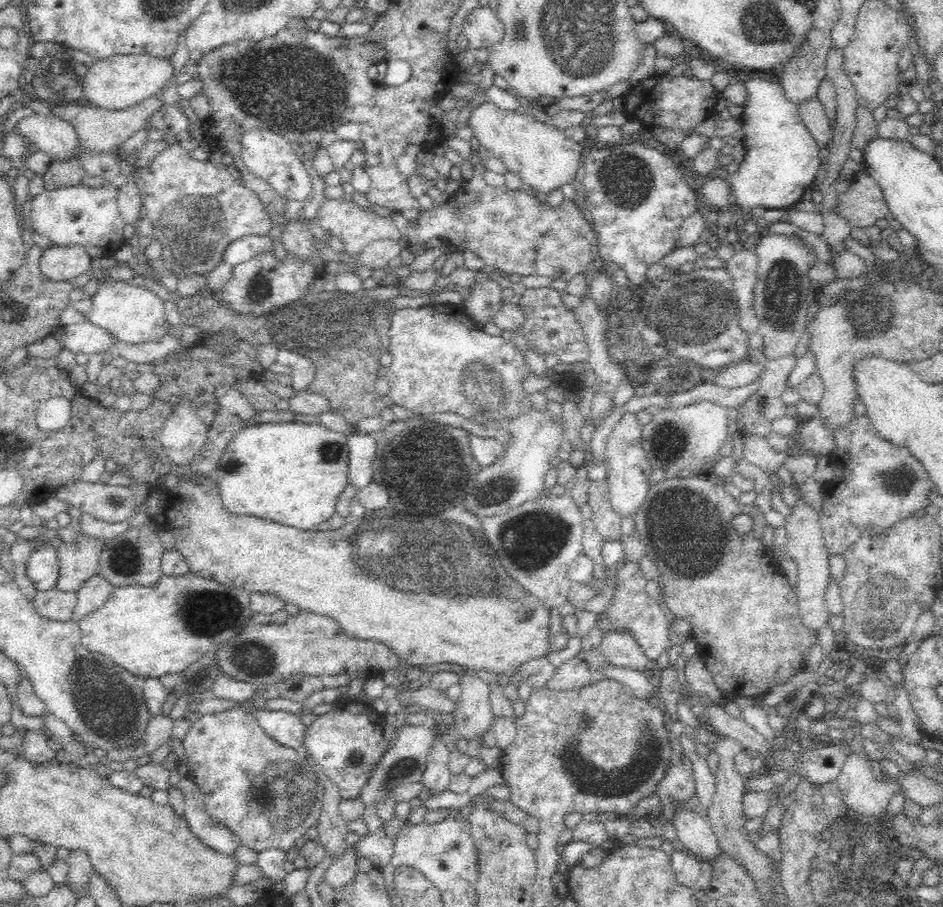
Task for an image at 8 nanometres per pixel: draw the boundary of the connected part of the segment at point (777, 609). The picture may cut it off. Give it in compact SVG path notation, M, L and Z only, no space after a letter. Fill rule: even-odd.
M698 474L694 478L666 478L650 486L632 518L636 524L634 532L640 536L646 554L660 572L658 586L662 604L670 616L690 622L694 642L698 644L696 652L706 660L722 698L728 702L762 698L770 694L772 688L790 682L806 670L806 660L818 642L818 634L806 628L800 618L798 594L794 582L790 582L790 574L772 560L770 550L762 544L768 522L760 506L742 504L726 482ZM738 516L748 516L752 522L746 534L740 534L734 526Z

